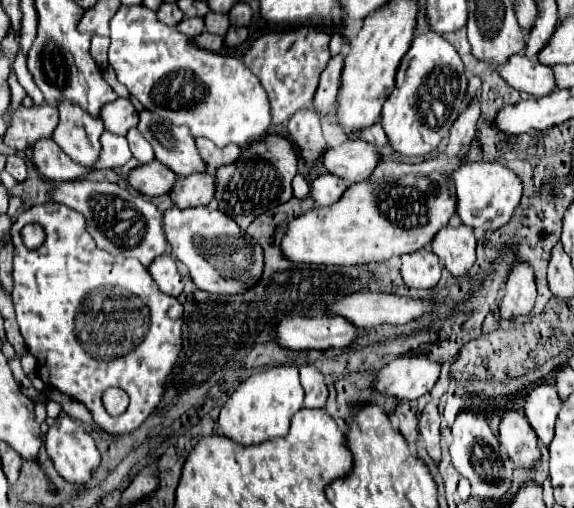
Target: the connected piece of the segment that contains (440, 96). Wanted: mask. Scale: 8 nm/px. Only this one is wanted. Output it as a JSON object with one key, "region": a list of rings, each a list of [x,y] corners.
{"region":[[[435,32],[419,34],[397,68],[395,88],[385,100],[385,112],[381,110],[381,126],[395,152],[423,156],[443,144],[465,102],[467,78],[457,50]]]}

